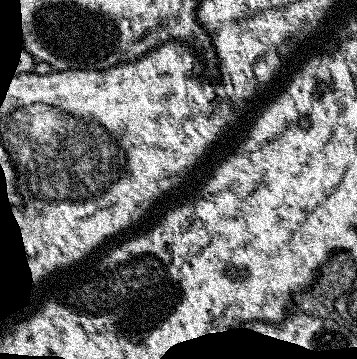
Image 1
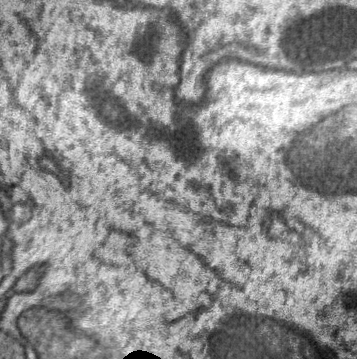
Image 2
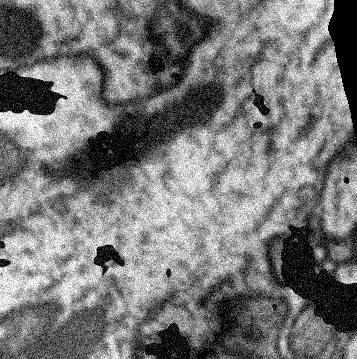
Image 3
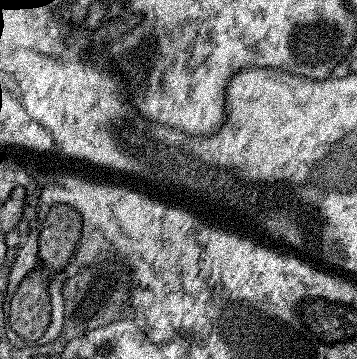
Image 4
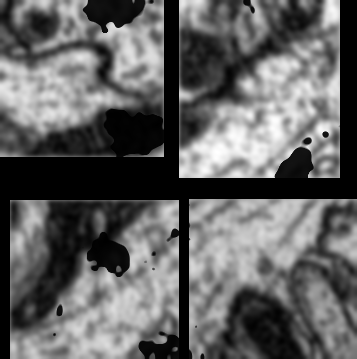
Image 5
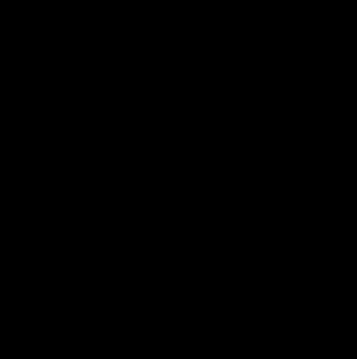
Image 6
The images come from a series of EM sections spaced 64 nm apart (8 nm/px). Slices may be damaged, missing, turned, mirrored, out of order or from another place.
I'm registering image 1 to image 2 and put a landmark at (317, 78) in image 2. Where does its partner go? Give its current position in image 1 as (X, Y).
(85, 77)

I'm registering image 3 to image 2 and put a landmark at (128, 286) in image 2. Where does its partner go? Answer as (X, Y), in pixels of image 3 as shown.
(195, 280)

